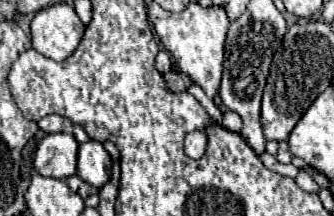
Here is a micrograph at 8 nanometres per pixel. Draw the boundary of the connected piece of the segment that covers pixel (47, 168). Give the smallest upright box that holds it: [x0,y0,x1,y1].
[33,134,77,178]

